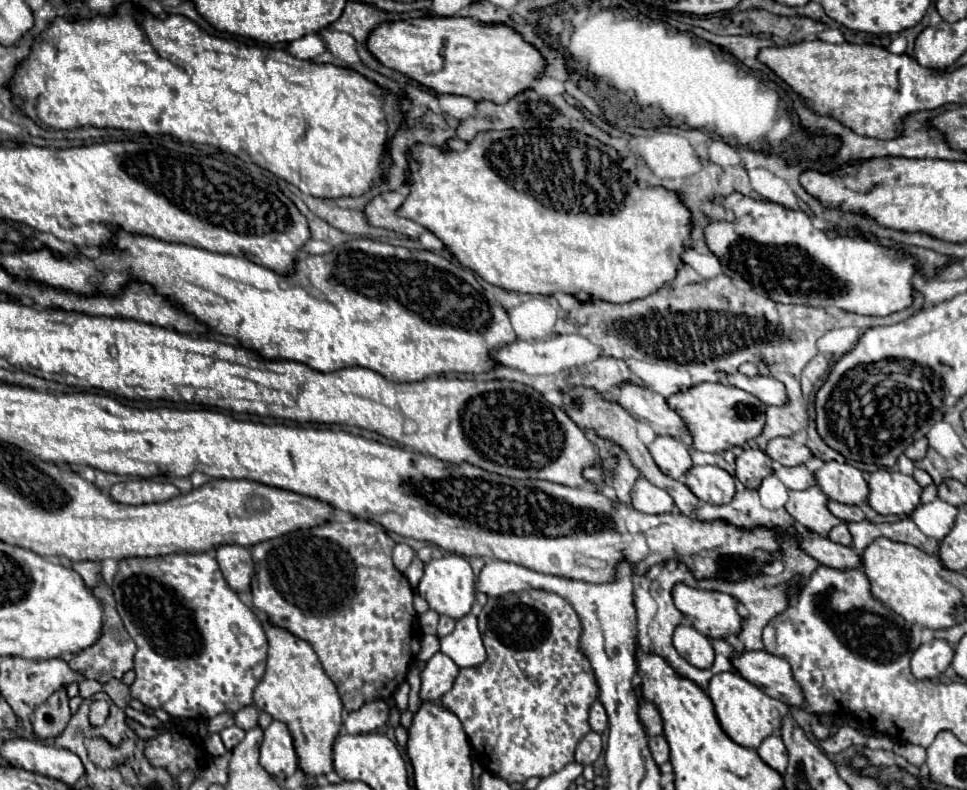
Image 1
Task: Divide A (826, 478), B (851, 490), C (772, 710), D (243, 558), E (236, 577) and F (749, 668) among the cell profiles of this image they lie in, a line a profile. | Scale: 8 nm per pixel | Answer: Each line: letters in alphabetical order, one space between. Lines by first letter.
A B
C
D E
F

